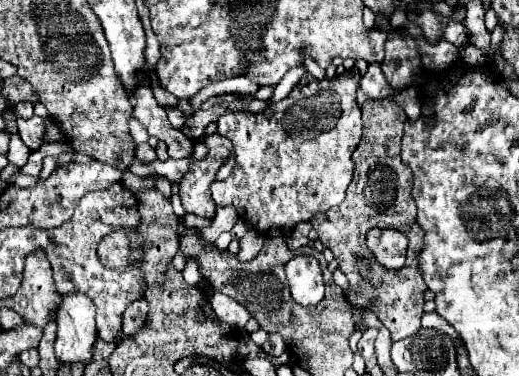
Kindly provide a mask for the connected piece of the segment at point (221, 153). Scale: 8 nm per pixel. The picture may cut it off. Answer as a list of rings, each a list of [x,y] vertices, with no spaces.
[[[225,147],[209,149],[207,157],[201,161],[193,161],[189,171],[181,177],[179,197],[187,213],[195,213],[201,217],[215,215],[215,201],[211,199],[209,185],[213,183],[215,173],[223,163],[223,157],[228,155],[229,151]]]

